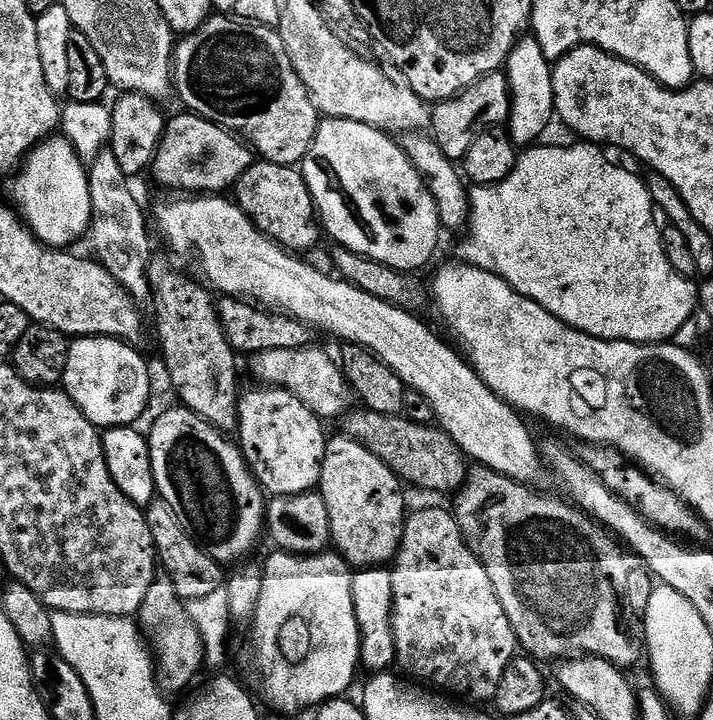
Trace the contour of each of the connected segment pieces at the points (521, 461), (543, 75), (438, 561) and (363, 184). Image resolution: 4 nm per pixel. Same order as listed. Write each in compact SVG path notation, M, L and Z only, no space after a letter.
M200 194L195 198L180 198L184 200L172 200L169 204L160 204L156 208L156 222L154 218L155 231L157 228L164 235L165 242L176 252L188 252L191 248L196 248L200 268L204 271L203 279L217 293L224 292L220 294L228 298L261 300L256 302L271 306L291 316L293 320L307 324L309 329L321 328L322 331L337 336L340 342L360 344L373 352L383 364L394 370L394 374L398 374L404 385L411 391L413 388L414 391L421 392L432 403L432 408L436 411L435 423L459 446L469 461L476 460L472 462L515 480L518 484L535 485L535 480L546 472L546 464L542 459L541 449L539 447L536 449L527 426L520 421L523 420L521 413L511 408L504 400L499 400L486 386L486 382L482 382L482 378L472 369L471 363L455 347L447 348L420 321L419 315L371 296L335 275L327 276L326 273L303 264L300 261L303 259L299 255L284 251L269 236L257 230L256 225L241 210L239 204L223 198L224 196L220 194Z
M532 34L521 35L520 39L508 55L506 65L508 90L512 95L512 109L506 121L506 131L517 146L532 146L554 120L556 103L554 102L554 86L552 85L552 64L542 46Z
M444 508L409 511L404 522L400 548L396 551L390 571L392 619L396 630L396 664L399 671L408 678L412 678L415 672L422 671L424 664L416 660L416 648L429 644L437 652L436 664L426 665L424 672L437 684L437 689L453 688L456 692L465 692L472 700L495 701L496 687L506 666L518 656L516 635L514 626L510 626L510 618L506 618L506 610L502 610L502 602L498 602L498 594L494 594L494 586L490 580L486 580L486 570L480 559L464 541L455 515Z
M321 119L310 150L304 155L302 171L304 181L316 204L318 219L323 231L333 236L341 248L368 260L376 260L399 272L415 273L424 268L436 252L442 225L438 206L424 184L424 179L414 170L403 147L391 135L358 121Z

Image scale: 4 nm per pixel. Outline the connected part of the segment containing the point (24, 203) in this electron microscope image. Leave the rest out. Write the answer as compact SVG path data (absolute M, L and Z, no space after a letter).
M56 134L37 144L19 169L20 177L12 184L15 207L29 231L50 248L67 249L92 226L92 203L88 168L69 140Z

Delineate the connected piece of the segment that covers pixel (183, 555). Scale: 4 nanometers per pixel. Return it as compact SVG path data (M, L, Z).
M156 499L145 509L147 525L155 542L157 559L166 578L175 588L181 600L200 599L211 594L224 582L223 567L178 522L179 517L164 500Z

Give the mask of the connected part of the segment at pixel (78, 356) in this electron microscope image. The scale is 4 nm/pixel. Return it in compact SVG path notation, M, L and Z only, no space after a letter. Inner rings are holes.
M82 336L68 345L63 391L97 429L135 425L135 420L148 408L148 399L152 396L148 364L132 348L135 347L131 343L114 336Z

